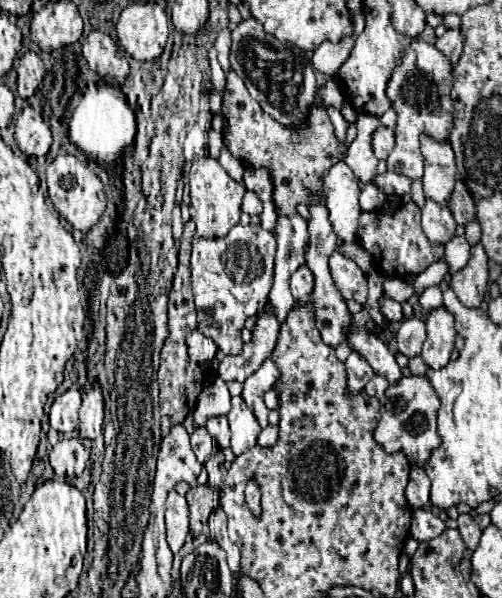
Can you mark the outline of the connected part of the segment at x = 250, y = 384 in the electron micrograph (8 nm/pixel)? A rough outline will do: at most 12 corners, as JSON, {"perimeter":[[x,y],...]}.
{"perimeter":[[269,358],[243,384],[245,404],[261,428],[269,414],[263,396],[281,372]]}

